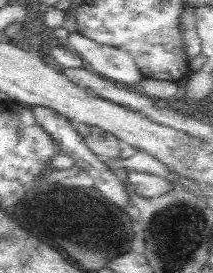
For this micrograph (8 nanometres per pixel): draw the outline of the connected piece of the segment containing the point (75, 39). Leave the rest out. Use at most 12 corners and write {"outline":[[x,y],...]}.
{"outline":[[78,32],[63,47],[95,67],[101,77],[133,86],[143,77],[121,48]]}

